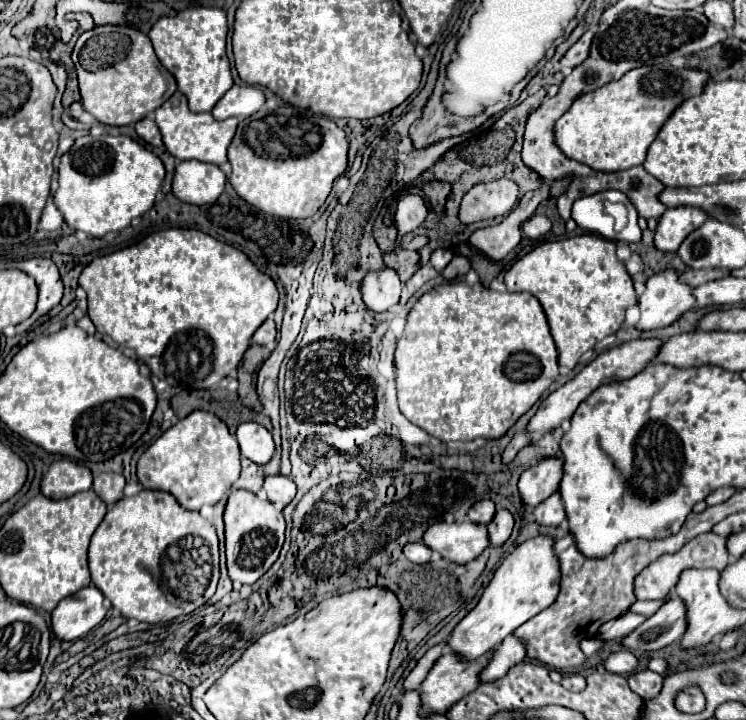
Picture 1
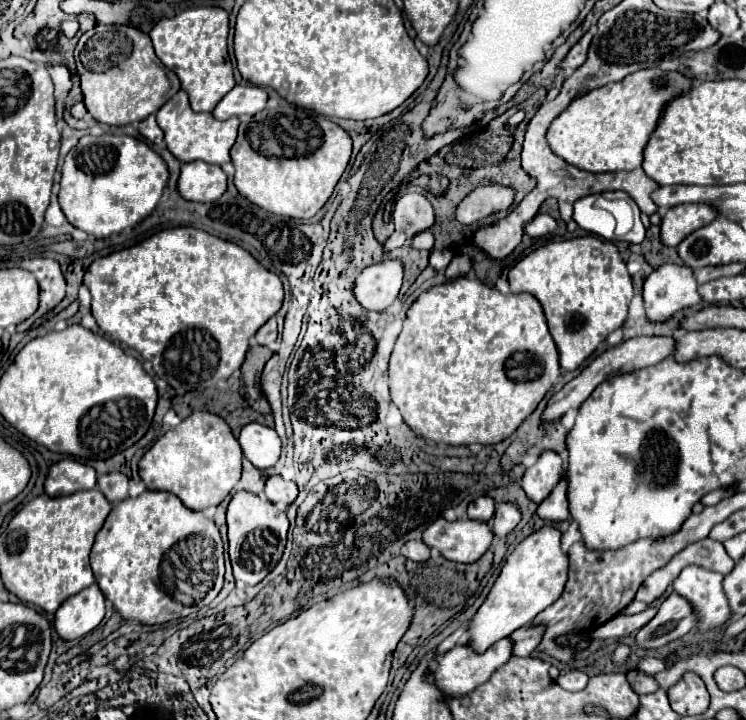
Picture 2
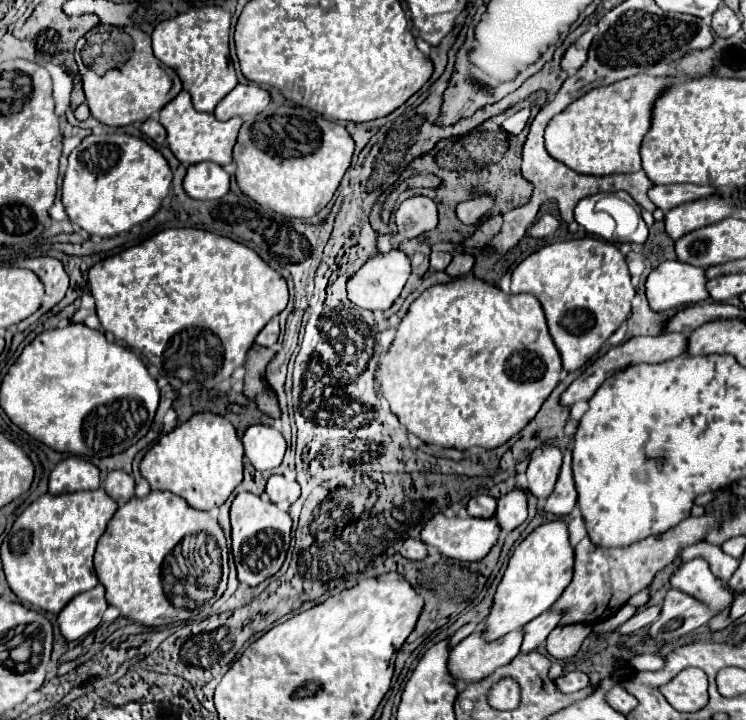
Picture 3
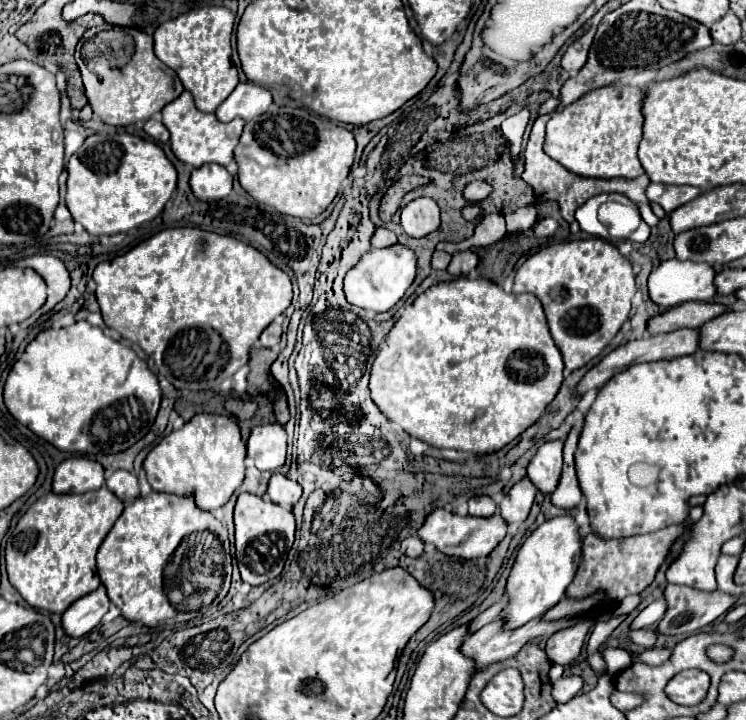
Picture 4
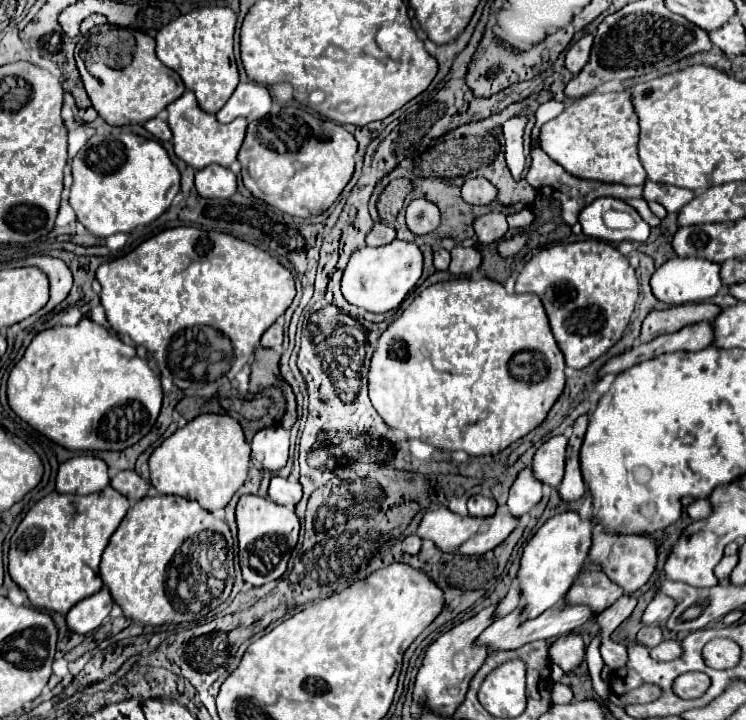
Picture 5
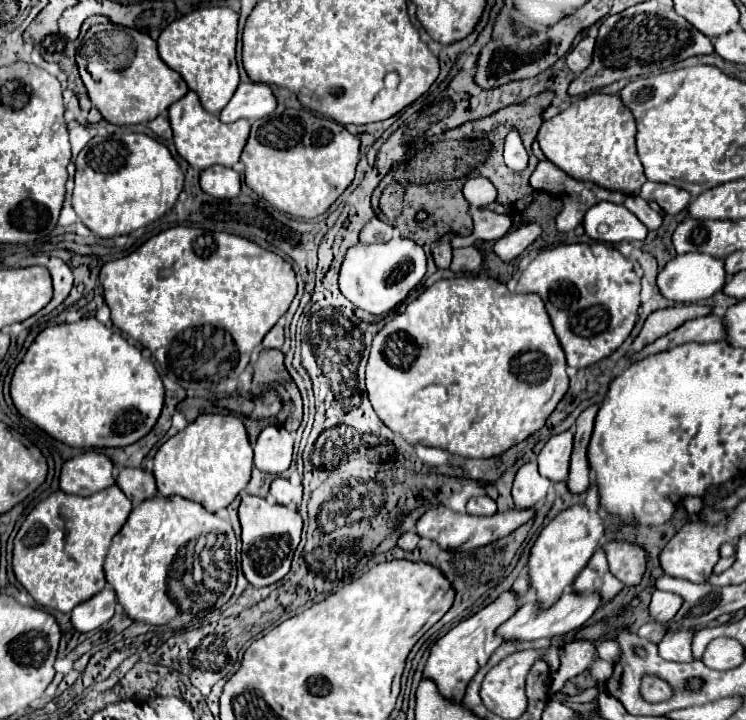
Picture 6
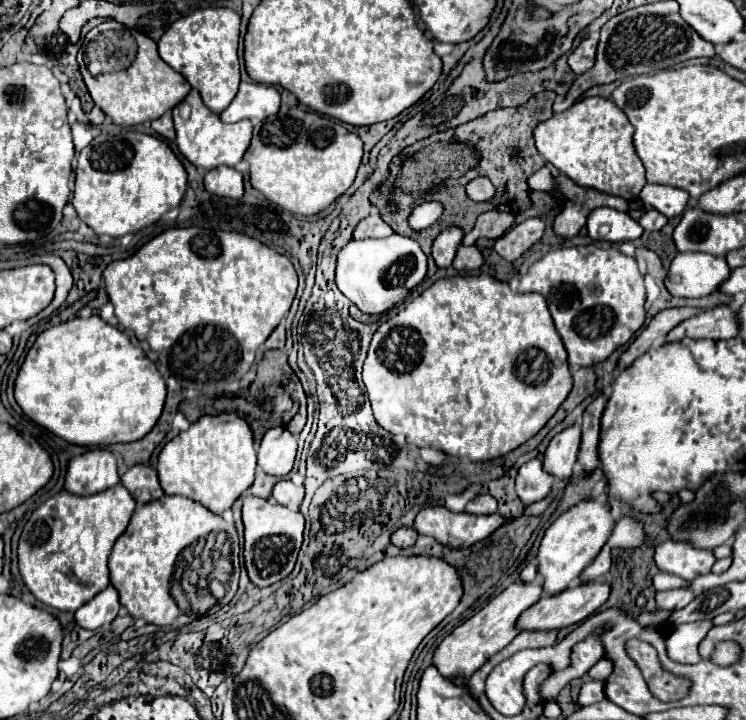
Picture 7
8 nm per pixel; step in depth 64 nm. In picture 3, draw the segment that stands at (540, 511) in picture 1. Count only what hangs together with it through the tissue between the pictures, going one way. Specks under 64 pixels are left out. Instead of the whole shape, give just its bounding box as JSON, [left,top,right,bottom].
[544,448,576,516]

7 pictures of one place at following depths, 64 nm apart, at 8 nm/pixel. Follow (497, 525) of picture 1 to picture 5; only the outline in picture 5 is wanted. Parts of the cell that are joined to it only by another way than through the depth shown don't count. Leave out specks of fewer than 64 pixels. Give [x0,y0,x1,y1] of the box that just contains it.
[506,466,544,518]

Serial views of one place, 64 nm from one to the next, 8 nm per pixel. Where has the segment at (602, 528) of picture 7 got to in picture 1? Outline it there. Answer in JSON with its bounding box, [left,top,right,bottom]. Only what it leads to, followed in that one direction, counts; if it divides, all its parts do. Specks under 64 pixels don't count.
[448,536,560,660]

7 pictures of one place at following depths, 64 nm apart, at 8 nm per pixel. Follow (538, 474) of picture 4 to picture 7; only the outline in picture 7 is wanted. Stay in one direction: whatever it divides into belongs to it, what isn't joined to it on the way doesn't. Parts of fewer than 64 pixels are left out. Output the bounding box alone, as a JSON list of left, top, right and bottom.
[544,424,580,478]

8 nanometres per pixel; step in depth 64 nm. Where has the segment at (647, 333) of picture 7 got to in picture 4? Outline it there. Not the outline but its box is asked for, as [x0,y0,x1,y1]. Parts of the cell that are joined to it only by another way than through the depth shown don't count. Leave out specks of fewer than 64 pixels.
[646,302,726,336]

